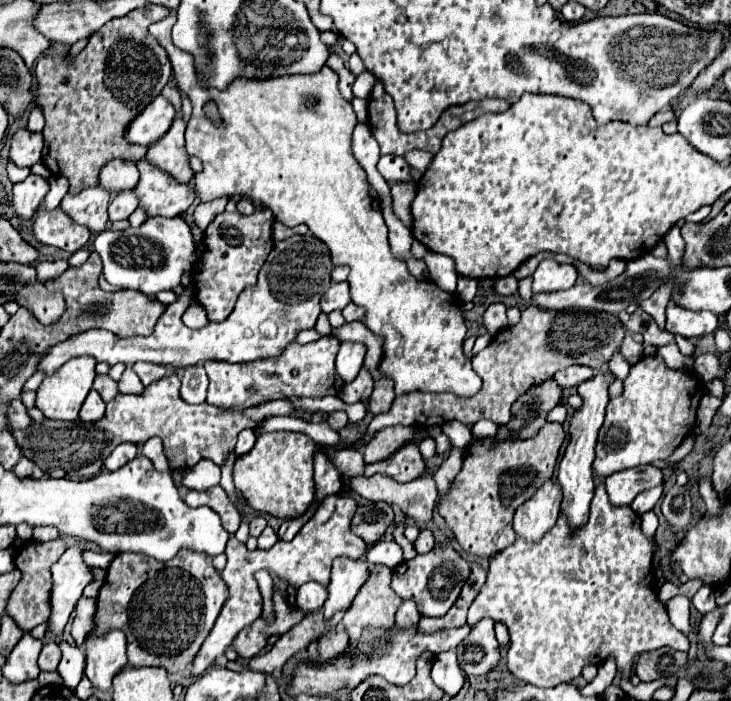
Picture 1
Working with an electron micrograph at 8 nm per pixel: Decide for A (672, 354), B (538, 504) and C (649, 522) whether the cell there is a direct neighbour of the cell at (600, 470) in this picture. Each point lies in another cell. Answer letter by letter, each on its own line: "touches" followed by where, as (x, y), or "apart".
A: touches (671, 367)
B: apart
C: apart

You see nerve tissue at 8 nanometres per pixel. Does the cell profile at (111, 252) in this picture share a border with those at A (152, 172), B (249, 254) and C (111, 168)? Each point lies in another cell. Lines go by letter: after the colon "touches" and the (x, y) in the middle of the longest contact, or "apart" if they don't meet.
A: touches (164, 216)
B: touches (195, 263)
C: apart

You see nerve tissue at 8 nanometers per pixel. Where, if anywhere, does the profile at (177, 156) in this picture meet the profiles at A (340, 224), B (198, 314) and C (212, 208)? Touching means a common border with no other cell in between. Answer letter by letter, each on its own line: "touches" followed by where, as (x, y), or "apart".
A: touches (185, 141)
B: apart
C: apart

